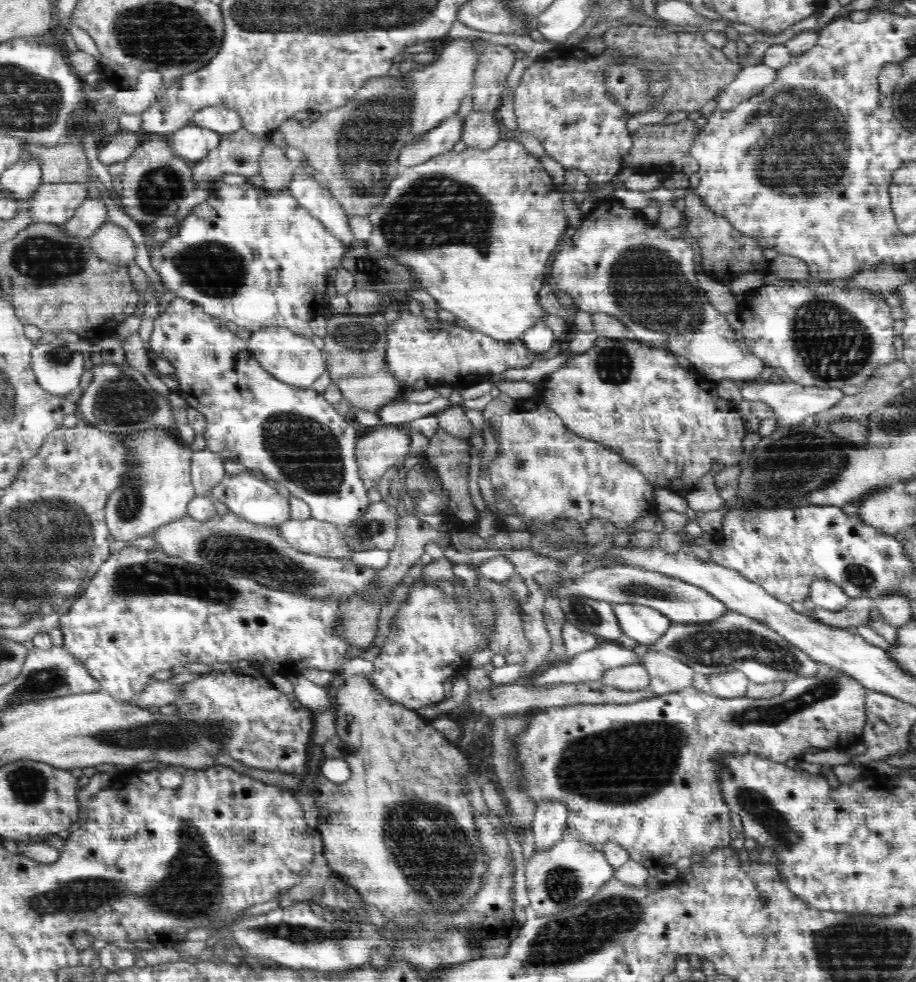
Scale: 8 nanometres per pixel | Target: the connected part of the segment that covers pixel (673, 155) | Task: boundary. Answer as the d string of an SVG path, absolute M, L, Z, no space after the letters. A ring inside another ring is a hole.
M685 119L678 124L668 126L646 124L631 134L633 145L623 158L623 168L634 173L653 175L656 168L674 166L676 172L682 172L689 176L699 170L699 164L689 153L694 139L698 136L700 129L694 121Z

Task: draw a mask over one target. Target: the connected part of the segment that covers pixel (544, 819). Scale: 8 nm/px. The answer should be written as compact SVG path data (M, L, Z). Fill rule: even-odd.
M544 802L536 807L532 822L536 851L547 849L562 838L567 816L564 802Z

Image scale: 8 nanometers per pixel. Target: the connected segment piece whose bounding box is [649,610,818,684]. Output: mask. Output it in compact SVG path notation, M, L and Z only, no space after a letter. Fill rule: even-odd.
M730 610L724 616L704 624L672 621L670 628L649 648L676 658L695 673L710 676L739 671L751 682L760 684L787 683L795 678L813 677L818 671L818 663L764 622Z

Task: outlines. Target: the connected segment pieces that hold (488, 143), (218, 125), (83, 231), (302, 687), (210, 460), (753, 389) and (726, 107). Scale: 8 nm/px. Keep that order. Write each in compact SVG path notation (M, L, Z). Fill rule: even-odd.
M471 112L462 126L461 139L466 146L480 150L492 148L501 139L500 132L504 127L496 117L494 114Z
M208 106L198 110L191 124L214 130L222 134L230 134L243 128L239 113L226 106Z
M87 198L75 211L74 216L64 224L58 226L70 236L90 238L100 226L108 223L106 205L102 198L92 200Z
M302 674L288 676L288 679L293 684L297 705L309 709L313 714L326 712L330 708L327 686L318 685Z
M208 448L192 453L191 479L196 495L210 495L212 488L222 482L227 475L224 471L224 462L219 454Z
M760 382L760 384L744 383L740 389L742 396L749 401L762 401L774 408L774 419L778 426L800 426L815 414L832 408L844 395L837 388L807 387L799 384L776 384L776 382Z
M755 62L744 67L735 80L716 96L717 109L730 112L740 102L760 93L766 86L776 80L777 71L763 62Z

